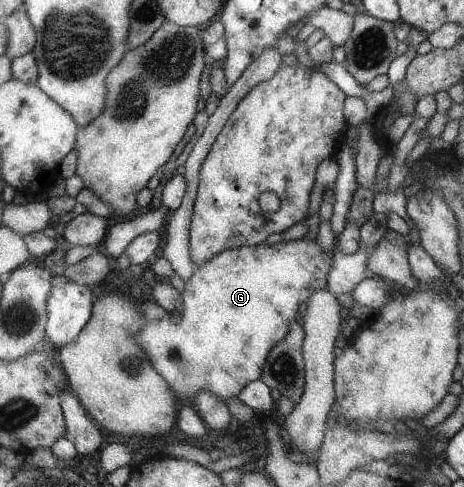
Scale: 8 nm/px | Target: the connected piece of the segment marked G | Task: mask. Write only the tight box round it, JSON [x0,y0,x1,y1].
[132,237,334,403]

